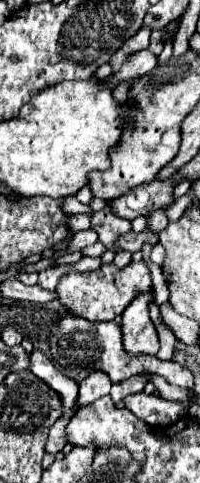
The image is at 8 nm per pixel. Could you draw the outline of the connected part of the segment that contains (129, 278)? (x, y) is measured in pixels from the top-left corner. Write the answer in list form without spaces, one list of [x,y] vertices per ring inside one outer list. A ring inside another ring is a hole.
[[[130,262],[124,268],[116,268],[114,264],[102,264],[96,272],[88,272],[88,274],[72,272],[64,276],[64,280],[60,280],[56,290],[60,292],[58,300],[74,316],[100,322],[100,320],[114,320],[118,314],[124,312],[124,308],[130,304],[130,300],[138,292],[148,290],[150,286],[152,286],[152,276],[150,276],[150,268],[146,266],[146,262]]]

